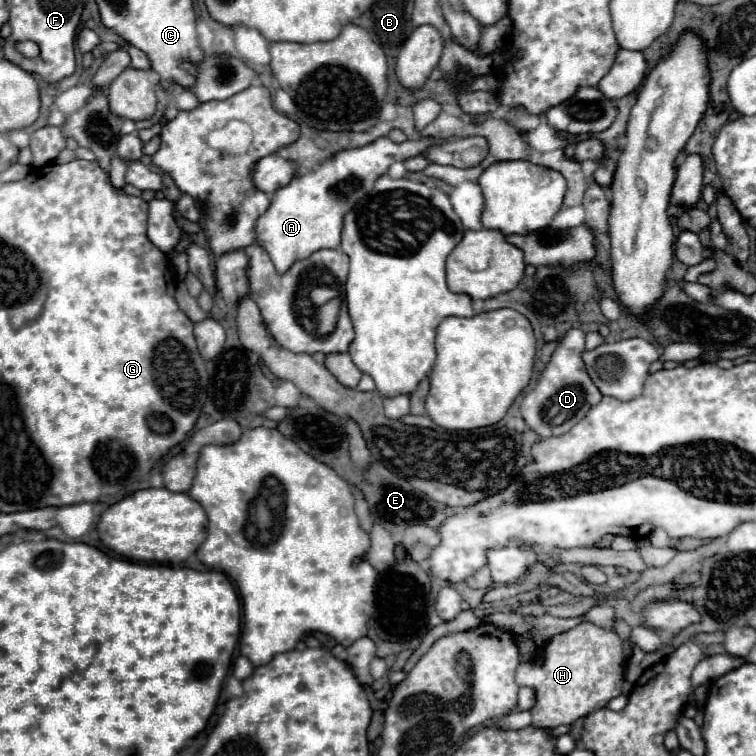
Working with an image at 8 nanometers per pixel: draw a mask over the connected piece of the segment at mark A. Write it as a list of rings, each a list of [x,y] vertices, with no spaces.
[[[382,137],[366,147],[340,151],[310,173],[296,175],[286,187],[280,187],[268,211],[256,221],[256,243],[270,255],[276,273],[286,273],[294,261],[310,257],[314,251],[338,249],[344,213],[372,191],[374,181],[384,175],[394,161],[416,157],[434,143],[438,143],[436,137],[420,137],[418,141],[404,143],[392,143],[388,137]]]

